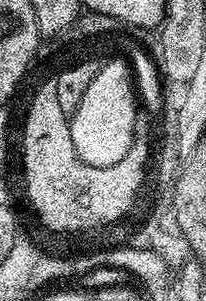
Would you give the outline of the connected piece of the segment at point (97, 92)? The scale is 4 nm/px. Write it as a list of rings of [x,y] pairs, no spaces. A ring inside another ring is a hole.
[[[110,60],[99,67],[96,78],[92,78],[88,90],[84,90],[74,115],[69,117],[72,146],[88,166],[103,168],[120,162],[134,141],[134,128],[140,122],[140,104],[136,99],[131,65],[122,60]]]

